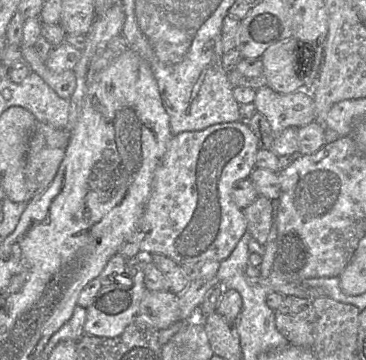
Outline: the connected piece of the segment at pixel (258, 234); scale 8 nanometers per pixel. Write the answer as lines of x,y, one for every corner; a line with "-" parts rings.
258,196
252,204
241,210
246,218
247,231
258,243
264,245
273,223
273,202

